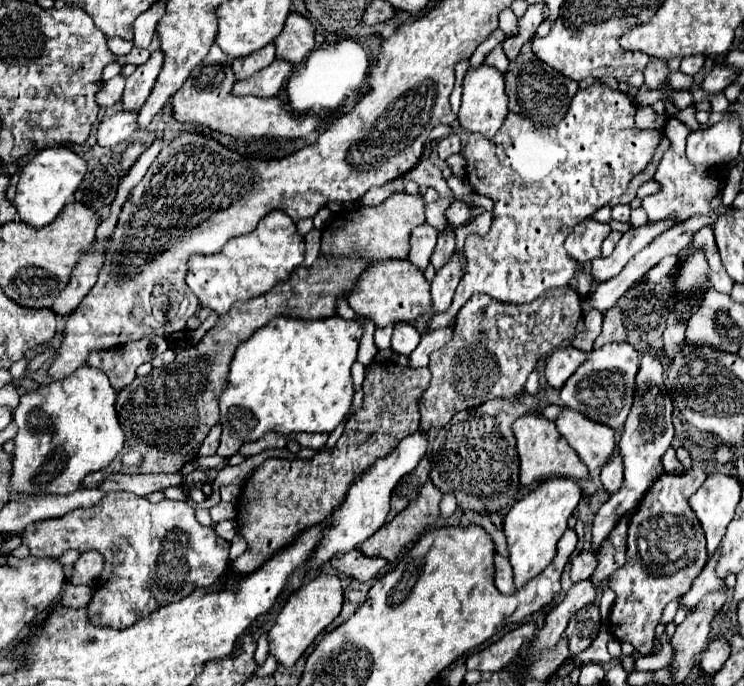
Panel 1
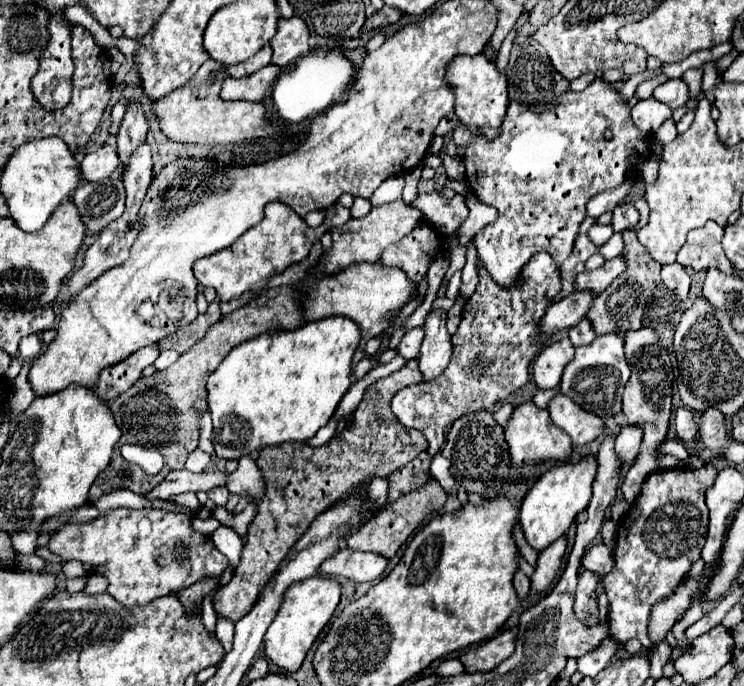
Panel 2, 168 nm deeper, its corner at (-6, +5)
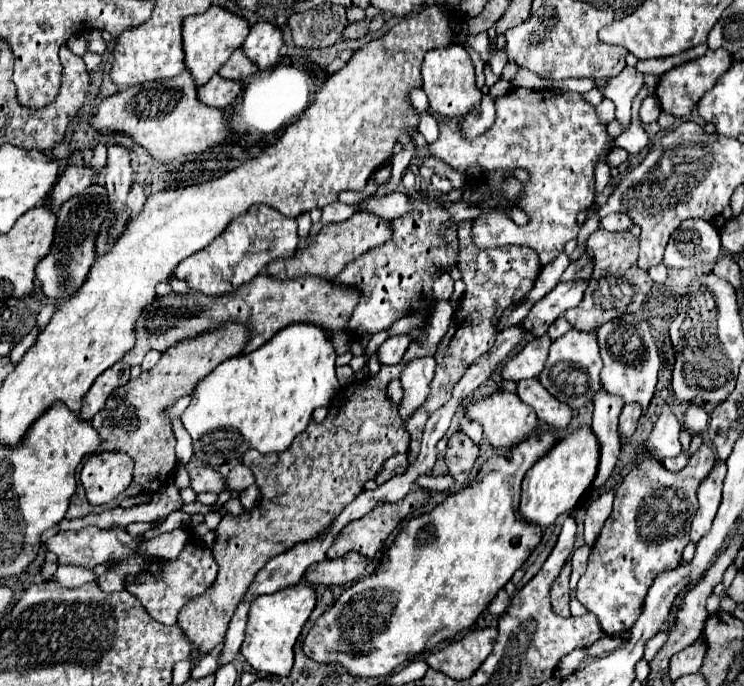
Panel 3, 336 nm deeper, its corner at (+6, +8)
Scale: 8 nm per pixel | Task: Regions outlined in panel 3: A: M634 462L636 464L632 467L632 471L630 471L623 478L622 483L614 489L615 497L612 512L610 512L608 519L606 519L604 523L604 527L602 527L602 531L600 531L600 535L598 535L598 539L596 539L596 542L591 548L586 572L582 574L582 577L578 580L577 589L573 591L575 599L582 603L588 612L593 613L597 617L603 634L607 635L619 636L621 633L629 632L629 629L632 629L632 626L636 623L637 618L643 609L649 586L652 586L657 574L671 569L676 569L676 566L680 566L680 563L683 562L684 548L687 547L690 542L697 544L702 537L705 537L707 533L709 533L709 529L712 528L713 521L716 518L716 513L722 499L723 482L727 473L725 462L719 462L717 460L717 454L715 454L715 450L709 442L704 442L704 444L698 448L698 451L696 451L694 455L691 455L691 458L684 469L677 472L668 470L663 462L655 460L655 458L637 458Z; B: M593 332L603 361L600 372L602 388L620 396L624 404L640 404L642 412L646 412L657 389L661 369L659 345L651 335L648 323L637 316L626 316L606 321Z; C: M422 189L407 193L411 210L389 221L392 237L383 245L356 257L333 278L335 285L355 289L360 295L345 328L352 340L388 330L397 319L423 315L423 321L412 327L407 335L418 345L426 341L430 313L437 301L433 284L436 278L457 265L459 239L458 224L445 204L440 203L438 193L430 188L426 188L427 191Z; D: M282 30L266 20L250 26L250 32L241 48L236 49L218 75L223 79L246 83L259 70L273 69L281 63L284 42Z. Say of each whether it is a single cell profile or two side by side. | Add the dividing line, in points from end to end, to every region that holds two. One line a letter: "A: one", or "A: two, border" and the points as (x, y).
A: two, border (717, 460), (696, 489), (698, 506), (692, 515), (688, 533), (691, 541)
B: one
C: one
D: two, border (241, 48), (241, 51), (259, 69)

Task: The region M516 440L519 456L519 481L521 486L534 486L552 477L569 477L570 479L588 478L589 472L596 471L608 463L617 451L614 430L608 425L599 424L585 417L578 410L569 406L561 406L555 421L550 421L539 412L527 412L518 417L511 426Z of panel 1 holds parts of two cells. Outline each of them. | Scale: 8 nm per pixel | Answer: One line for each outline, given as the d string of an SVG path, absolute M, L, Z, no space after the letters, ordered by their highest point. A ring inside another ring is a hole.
M561 406L553 423L589 472L604 467L617 451L612 428L588 419L569 406Z
M527 412L518 417L511 426L516 440L519 456L519 481L521 486L534 486L552 477L569 477L570 479L588 478L589 471L577 457L576 452L567 445L566 439L555 429L555 424L539 412Z

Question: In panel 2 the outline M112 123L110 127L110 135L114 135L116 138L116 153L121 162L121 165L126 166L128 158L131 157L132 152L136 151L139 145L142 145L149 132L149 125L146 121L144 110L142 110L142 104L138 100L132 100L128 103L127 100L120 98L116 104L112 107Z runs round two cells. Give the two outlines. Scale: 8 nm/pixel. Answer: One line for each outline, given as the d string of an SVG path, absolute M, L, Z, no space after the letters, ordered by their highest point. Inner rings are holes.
M120 98L116 104L112 107L112 123L110 127L110 135L117 134L117 130L119 129L120 123L124 117L124 113L127 110L128 101Z
M132 100L127 105L127 110L120 123L115 139L117 142L116 153L121 165L126 166L132 152L142 145L147 136L149 125L146 121L142 104Z

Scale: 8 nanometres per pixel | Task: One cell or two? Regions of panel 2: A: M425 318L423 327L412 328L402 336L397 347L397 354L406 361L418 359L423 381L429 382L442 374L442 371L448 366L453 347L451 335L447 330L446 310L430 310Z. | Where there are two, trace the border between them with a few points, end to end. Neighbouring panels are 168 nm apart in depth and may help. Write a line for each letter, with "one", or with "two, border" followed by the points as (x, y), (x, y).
A: two, border (423, 327), (424, 337), (417, 358)

